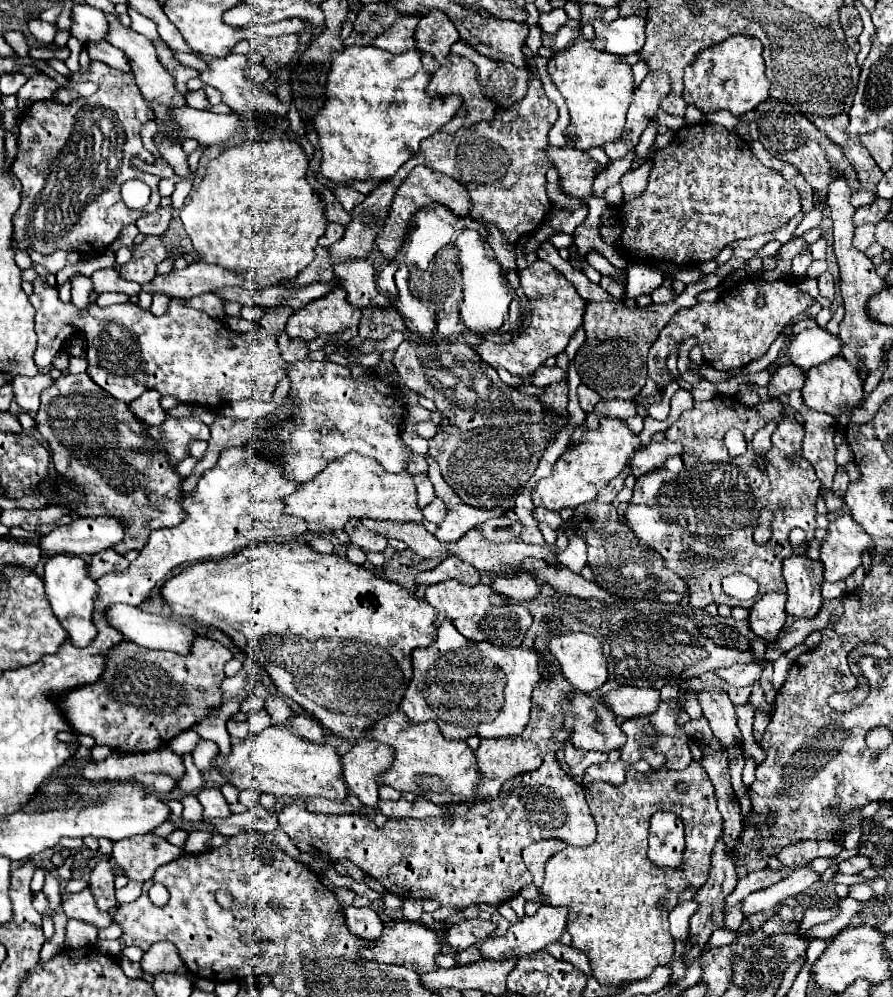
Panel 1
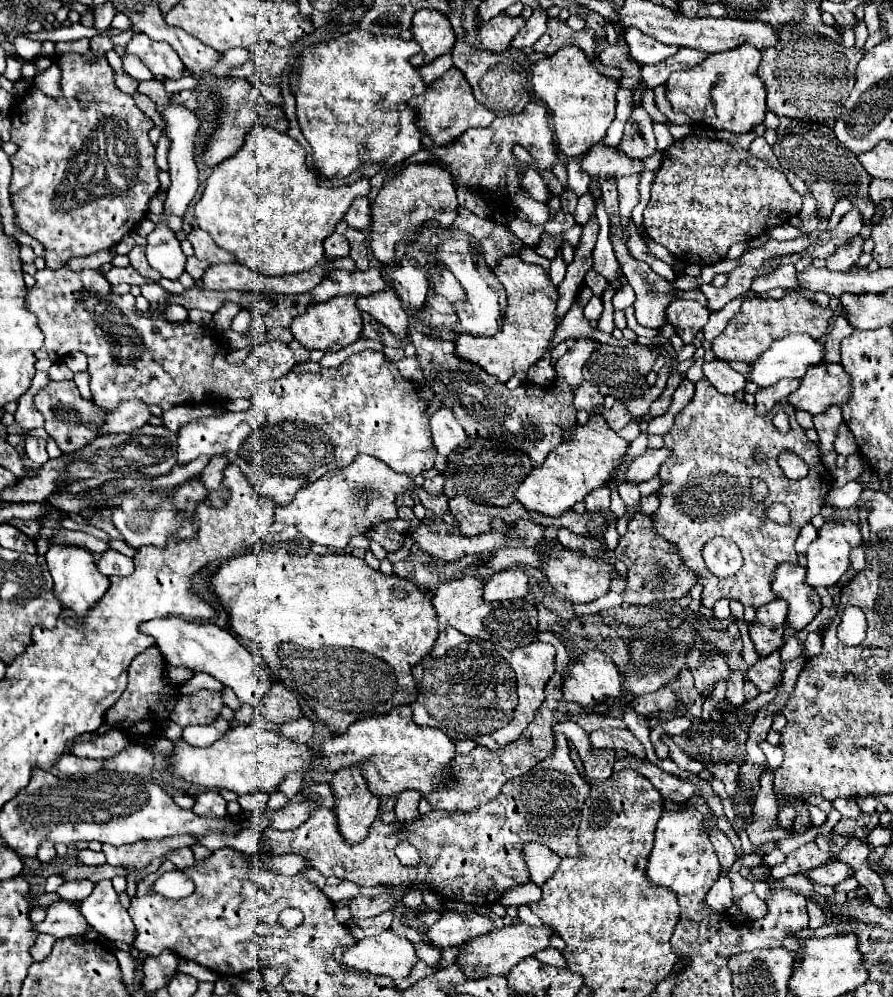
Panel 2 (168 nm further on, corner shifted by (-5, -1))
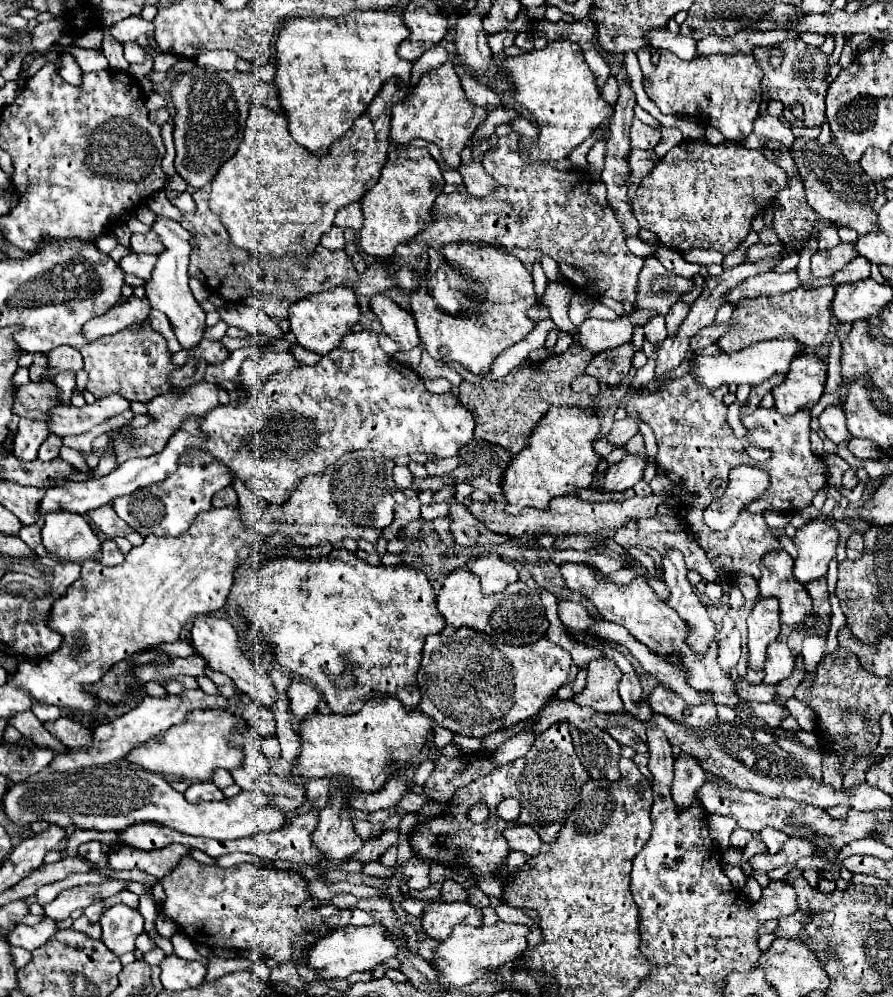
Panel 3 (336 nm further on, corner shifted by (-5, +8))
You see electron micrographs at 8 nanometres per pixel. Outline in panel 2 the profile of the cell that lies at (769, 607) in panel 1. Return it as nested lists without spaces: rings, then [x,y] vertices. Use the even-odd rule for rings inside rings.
[[[782,600],[768,602],[766,606],[756,610],[756,622],[750,626],[750,640],[754,642],[754,648],[760,658],[772,654],[778,650],[784,640],[784,622],[786,622],[788,606]]]

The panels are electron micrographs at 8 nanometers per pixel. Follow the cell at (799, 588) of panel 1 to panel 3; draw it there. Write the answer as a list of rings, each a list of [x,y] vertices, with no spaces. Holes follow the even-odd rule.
[[[772,551],[762,559],[762,577],[758,581],[762,597],[776,597],[780,601],[780,619],[786,625],[800,625],[808,615],[812,615],[812,601],[806,587],[794,581],[794,559],[786,551]]]

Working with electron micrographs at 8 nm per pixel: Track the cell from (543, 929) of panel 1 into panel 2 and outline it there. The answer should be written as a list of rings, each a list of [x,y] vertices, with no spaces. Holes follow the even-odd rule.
[[[524,922],[520,924],[512,924],[512,926],[504,926],[500,930],[492,930],[484,936],[472,938],[468,942],[464,942],[460,946],[460,954],[456,958],[456,966],[470,978],[470,980],[478,980],[478,978],[486,978],[490,974],[502,974],[506,976],[520,960],[534,956],[536,952],[544,950],[550,946],[550,936],[554,932],[548,930],[548,926],[540,926],[540,928],[532,928]]]

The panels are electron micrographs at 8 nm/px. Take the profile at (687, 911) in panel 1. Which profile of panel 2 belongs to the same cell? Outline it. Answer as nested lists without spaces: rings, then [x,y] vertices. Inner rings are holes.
[[[720,876],[718,882],[710,888],[710,894],[706,896],[706,902],[711,910],[715,912],[725,912],[732,906],[734,894],[732,894],[732,884],[728,876]]]

